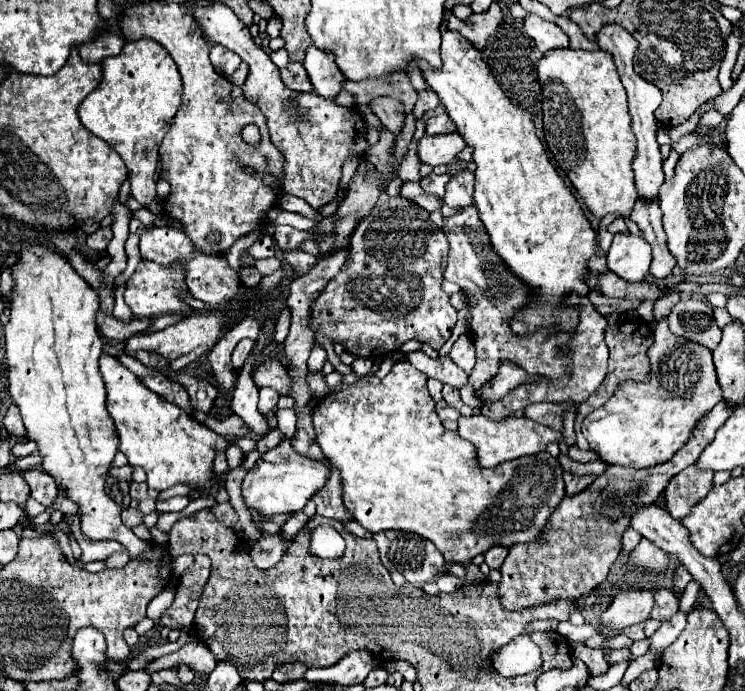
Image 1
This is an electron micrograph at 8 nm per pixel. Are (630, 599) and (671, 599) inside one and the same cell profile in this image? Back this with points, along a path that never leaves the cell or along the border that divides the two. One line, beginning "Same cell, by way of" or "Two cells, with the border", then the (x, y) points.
Two cells, with the border (649, 619), (653, 606), (655, 605), (655, 590)

